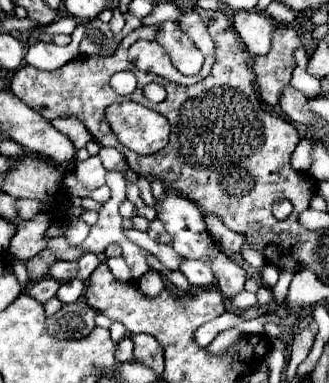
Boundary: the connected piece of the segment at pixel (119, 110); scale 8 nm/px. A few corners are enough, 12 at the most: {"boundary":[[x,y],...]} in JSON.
{"boundary":[[137,102],[113,104],[107,122],[137,154],[169,142],[169,120]]}

